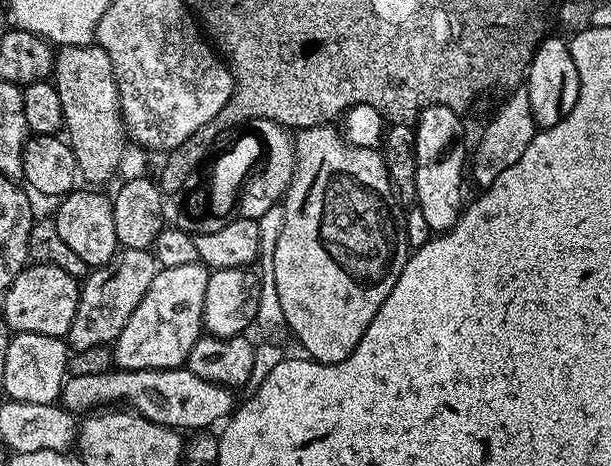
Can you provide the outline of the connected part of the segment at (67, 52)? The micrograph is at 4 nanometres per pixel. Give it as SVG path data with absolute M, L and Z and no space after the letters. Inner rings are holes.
M97 43L71 46L62 44L53 58L51 82L59 94L65 115L67 143L75 154L80 179L89 186L103 186L117 172L125 156L127 133L121 119L121 94L111 58Z

